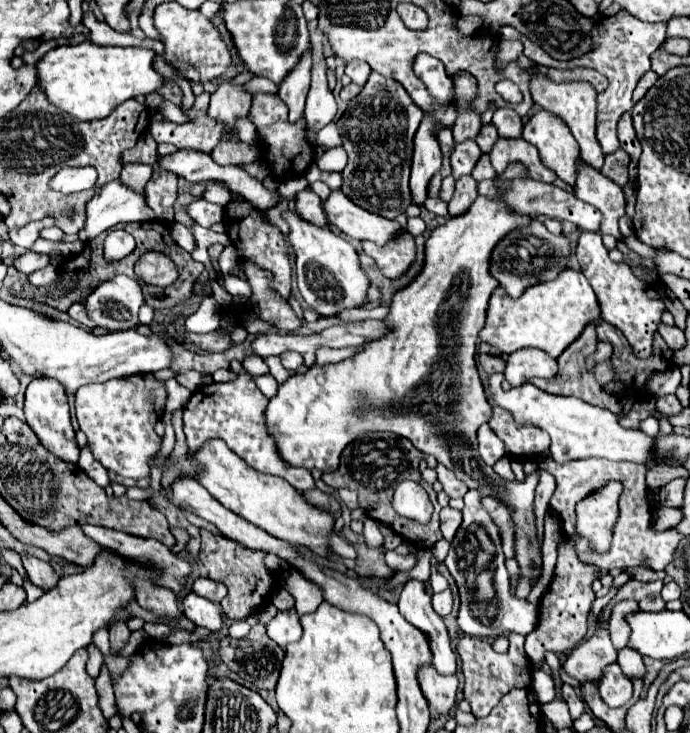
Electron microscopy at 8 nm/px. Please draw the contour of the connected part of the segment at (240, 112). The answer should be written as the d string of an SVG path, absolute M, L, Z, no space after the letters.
M230 80L222 82L218 86L218 90L212 94L208 116L214 118L214 120L222 120L226 124L226 132L222 136L224 140L226 138L236 138L236 134L232 130L234 120L238 116L248 116L250 100L252 100L252 94L246 92L244 86L236 86Z

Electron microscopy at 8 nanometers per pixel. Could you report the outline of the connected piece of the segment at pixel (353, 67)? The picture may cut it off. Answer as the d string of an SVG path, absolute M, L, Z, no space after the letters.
M352 60L352 62L348 62L348 66L346 66L346 74L352 78L352 82L354 84L366 84L366 80L368 80L368 74L370 74L370 66L366 62L362 62L362 60Z

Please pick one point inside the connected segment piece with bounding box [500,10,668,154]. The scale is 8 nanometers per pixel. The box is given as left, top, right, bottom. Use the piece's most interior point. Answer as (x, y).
(624, 44)

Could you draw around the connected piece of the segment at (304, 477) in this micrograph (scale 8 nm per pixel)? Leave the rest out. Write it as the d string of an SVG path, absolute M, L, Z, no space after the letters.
M245 369L240 370L234 382L200 386L184 406L184 434L190 452L198 452L198 448L202 448L202 444L210 438L220 438L228 444L232 452L236 452L252 468L274 476L282 476L300 492L314 488L314 478L306 468L284 464L282 456L278 456L278 448L266 428L266 418L264 418L266 404L268 398L258 390L254 376Z

